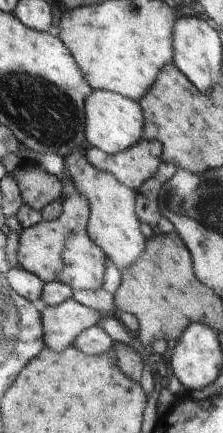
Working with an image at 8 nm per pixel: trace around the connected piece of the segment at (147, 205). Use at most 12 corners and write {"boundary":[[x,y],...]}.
{"boundary":[[173,164],[159,170],[136,190],[136,215],[156,235],[173,232],[161,214],[159,190],[173,174]]}

